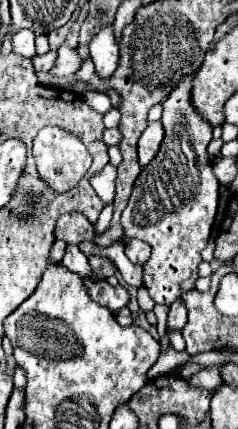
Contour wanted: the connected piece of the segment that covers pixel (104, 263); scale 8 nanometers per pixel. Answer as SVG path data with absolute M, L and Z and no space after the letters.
M89 257L89 265L93 269L93 275L97 279L105 279L105 277L111 277L115 273L115 267L109 259L103 259L103 257Z

